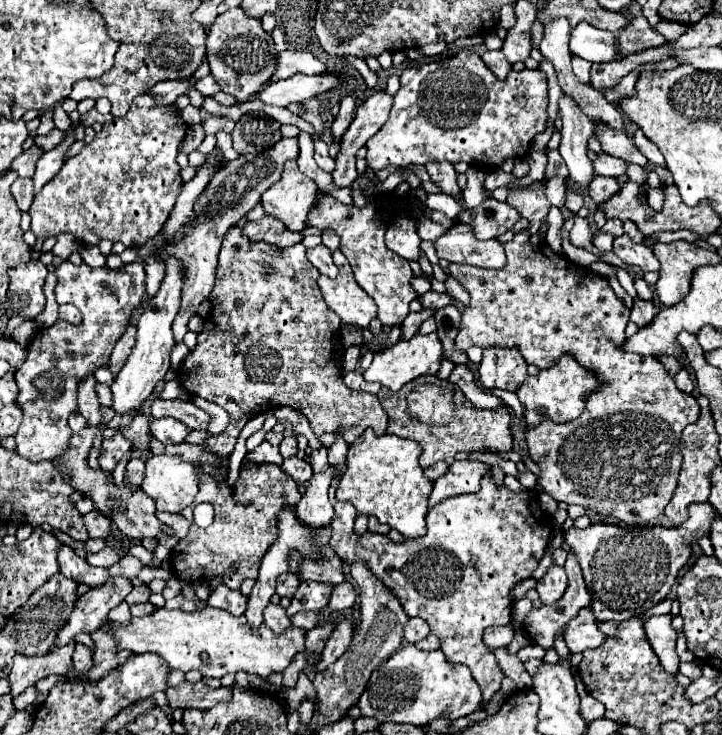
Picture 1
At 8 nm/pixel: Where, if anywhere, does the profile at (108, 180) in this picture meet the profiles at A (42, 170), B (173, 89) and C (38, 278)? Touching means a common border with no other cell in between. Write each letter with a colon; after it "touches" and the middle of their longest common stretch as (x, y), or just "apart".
A: touches (50, 178)
B: touches (155, 103)
C: apart

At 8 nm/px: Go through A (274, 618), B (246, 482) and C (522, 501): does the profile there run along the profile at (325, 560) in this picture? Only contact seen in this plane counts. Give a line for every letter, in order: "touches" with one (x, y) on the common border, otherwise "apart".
A: touches (262, 612)
B: touches (274, 538)
C: touches (333, 547)

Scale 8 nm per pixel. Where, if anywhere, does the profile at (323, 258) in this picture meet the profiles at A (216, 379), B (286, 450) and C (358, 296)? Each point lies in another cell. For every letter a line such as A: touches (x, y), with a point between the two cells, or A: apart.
A: touches (312, 262)
B: apart
C: touches (335, 266)

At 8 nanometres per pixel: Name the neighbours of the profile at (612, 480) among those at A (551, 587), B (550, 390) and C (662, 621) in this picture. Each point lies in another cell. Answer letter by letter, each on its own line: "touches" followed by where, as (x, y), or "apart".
A: apart
B: touches (585, 395)
C: apart

